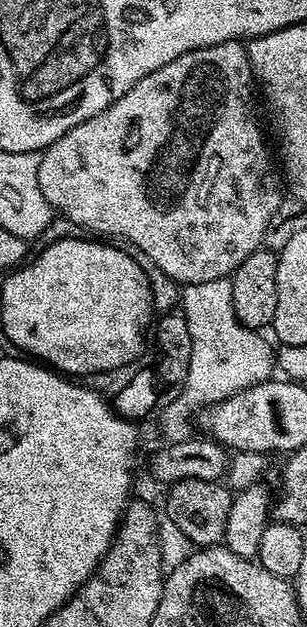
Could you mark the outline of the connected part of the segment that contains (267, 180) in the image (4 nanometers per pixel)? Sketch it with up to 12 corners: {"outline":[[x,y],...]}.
{"outline":[[243,42],[144,75],[40,156],[51,210],[179,286],[284,185]]}

